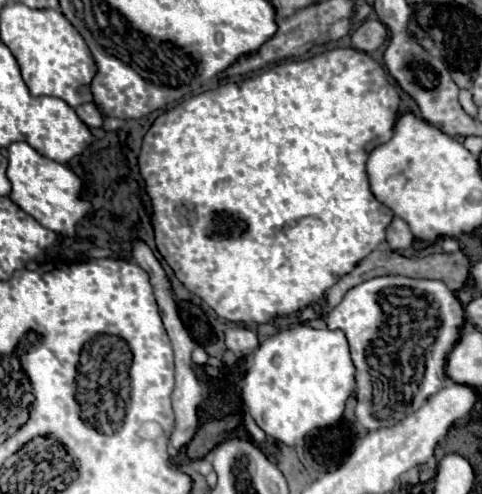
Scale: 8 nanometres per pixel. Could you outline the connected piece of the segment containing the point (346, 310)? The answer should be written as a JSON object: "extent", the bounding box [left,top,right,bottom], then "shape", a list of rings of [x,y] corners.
{"extent":[327,275,463,431],"shape":[[[383,275],[363,281],[349,289],[343,301],[329,311],[327,327],[341,329],[347,335],[351,357],[357,367],[357,407],[355,415],[359,423],[373,431],[383,427],[393,427],[393,423],[415,413],[433,393],[443,389],[447,383],[445,357],[459,339],[459,329],[463,325],[463,307],[457,297],[441,281],[411,279],[403,275]]]}

